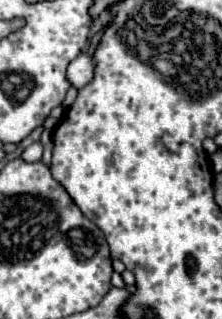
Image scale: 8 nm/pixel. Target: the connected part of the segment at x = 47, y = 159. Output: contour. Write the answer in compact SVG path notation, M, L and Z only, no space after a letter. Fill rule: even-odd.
M45 130L45 132L41 134L41 140L39 140L39 142L43 144L43 158L41 158L41 162L43 162L45 166L51 166L51 150L53 150L51 132L49 132L49 130Z

